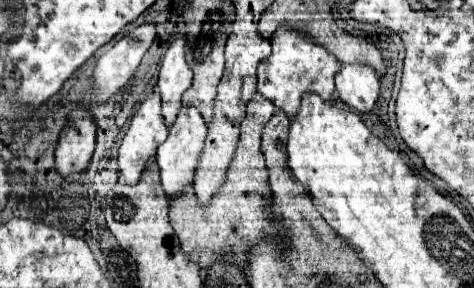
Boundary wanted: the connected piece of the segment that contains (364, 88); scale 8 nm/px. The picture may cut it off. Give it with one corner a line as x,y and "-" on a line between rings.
342,64
336,74
336,92
342,102
350,104
356,112
370,112
380,90
380,78
372,66

